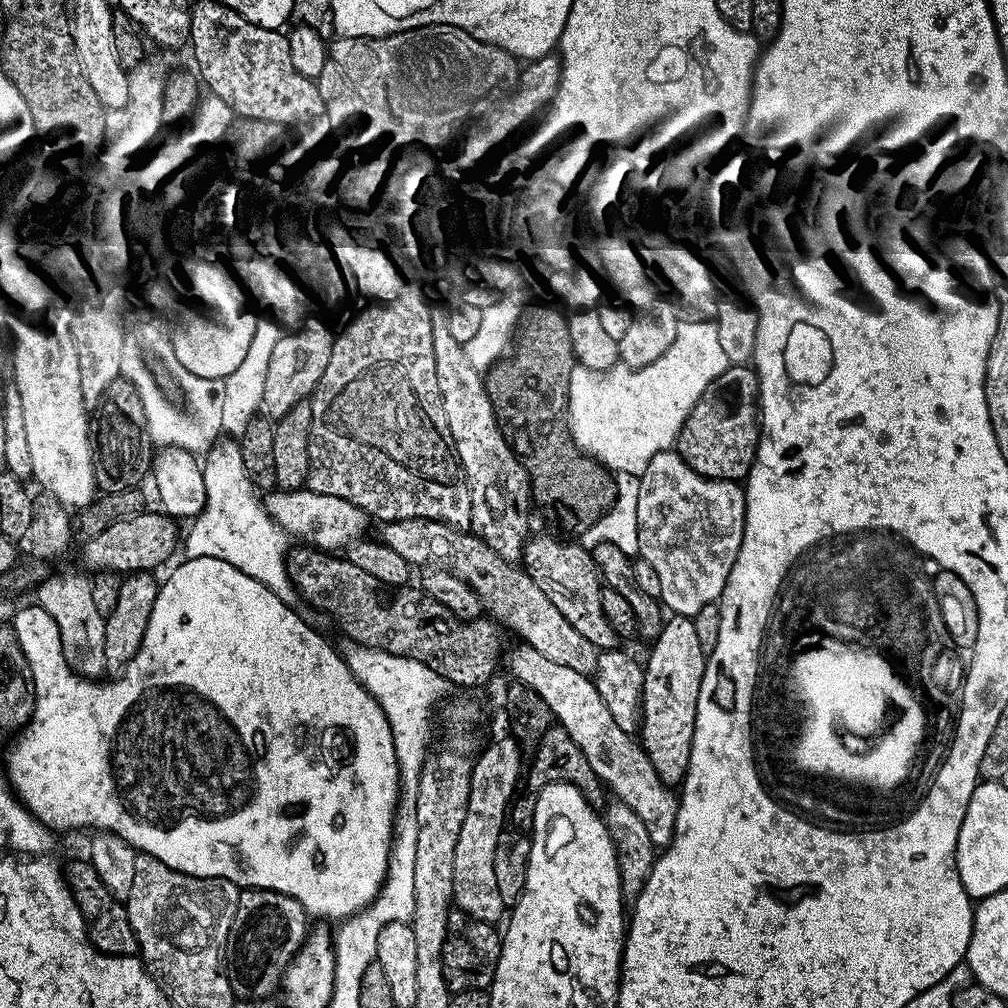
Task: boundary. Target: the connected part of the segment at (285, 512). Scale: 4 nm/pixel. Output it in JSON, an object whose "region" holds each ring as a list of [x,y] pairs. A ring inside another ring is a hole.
{"region":[[[272,490],[263,497],[262,503],[266,511],[272,515],[272,521],[283,532],[287,532],[289,537],[296,539],[297,536],[300,539],[297,541],[329,554],[347,549],[349,544],[361,539],[367,533],[364,531],[370,523],[368,513],[354,506],[349,500],[334,498],[330,494],[318,494],[307,490]]]}

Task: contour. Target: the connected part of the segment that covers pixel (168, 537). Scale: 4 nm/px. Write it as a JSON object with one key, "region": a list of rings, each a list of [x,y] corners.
{"region":[[[143,510],[136,513],[136,515],[128,516],[123,520],[114,521],[113,524],[106,526],[106,530],[98,534],[97,537],[90,538],[82,544],[84,550],[84,564],[85,569],[92,568],[96,572],[114,572],[117,574],[131,574],[133,572],[147,572],[151,573],[152,568],[156,568],[159,564],[164,564],[172,556],[172,551],[177,551],[178,536],[176,540],[177,521],[173,517],[165,516],[163,511]]]}

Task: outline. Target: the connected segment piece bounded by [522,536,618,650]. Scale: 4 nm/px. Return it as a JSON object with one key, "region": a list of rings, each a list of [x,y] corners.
{"region":[[[536,536],[525,543],[522,553],[522,567],[534,578],[534,586],[558,606],[558,611],[566,617],[566,622],[593,644],[598,650],[612,650],[617,647],[618,637],[614,626],[602,614],[602,577],[596,567],[591,551],[580,542],[567,544],[552,536]]]}

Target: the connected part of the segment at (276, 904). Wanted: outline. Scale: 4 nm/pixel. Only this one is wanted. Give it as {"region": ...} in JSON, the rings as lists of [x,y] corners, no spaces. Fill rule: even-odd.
{"region":[[[246,888],[238,898],[236,907],[236,922],[230,926],[228,947],[226,949],[226,971],[232,984],[232,995],[237,1001],[262,1000],[267,1001],[272,991],[281,987],[284,972],[288,969],[296,951],[304,942],[304,937],[310,931],[310,917],[303,906],[294,898],[272,888]]]}

